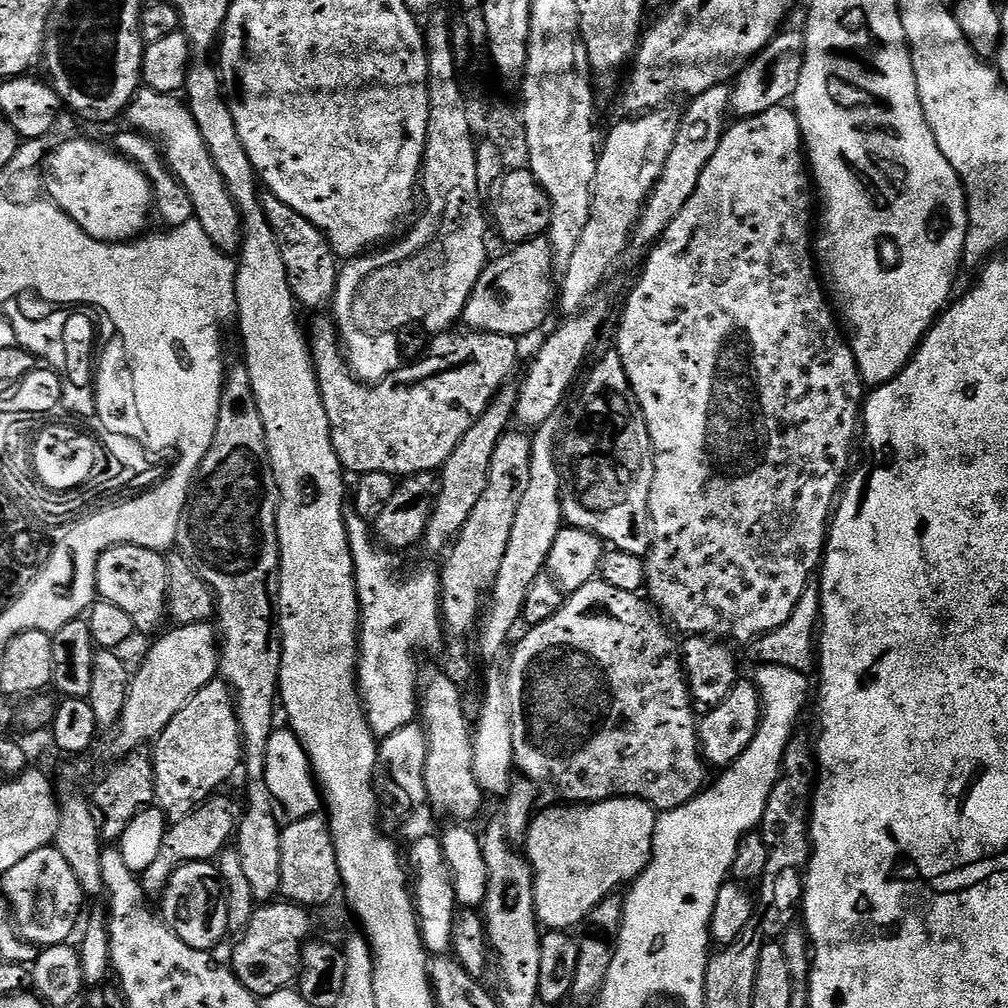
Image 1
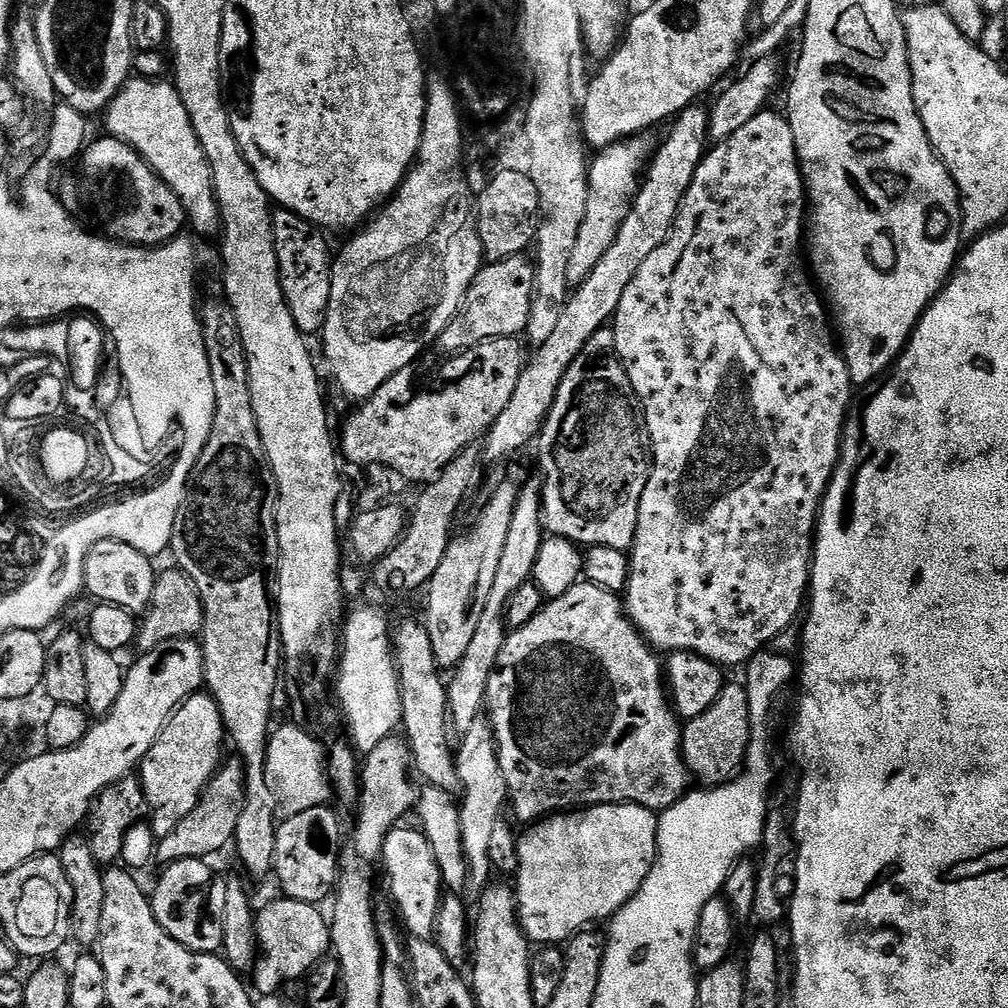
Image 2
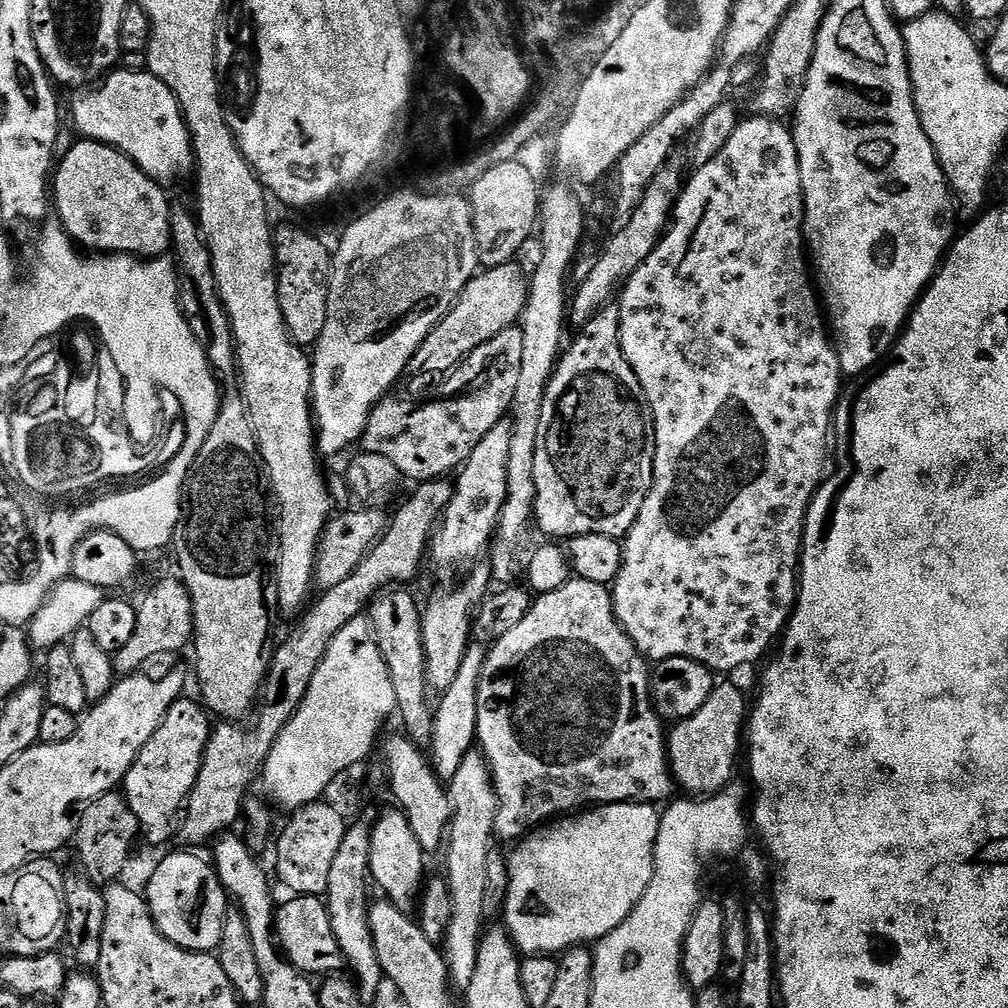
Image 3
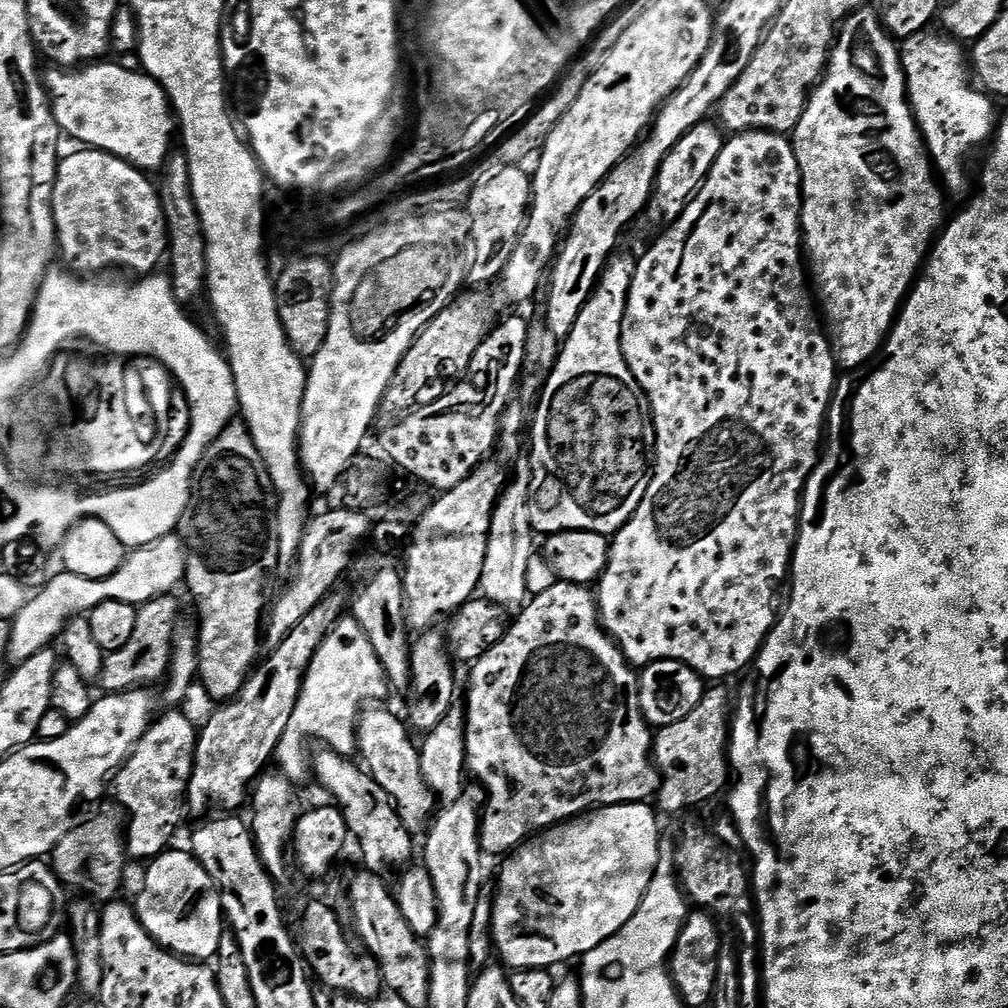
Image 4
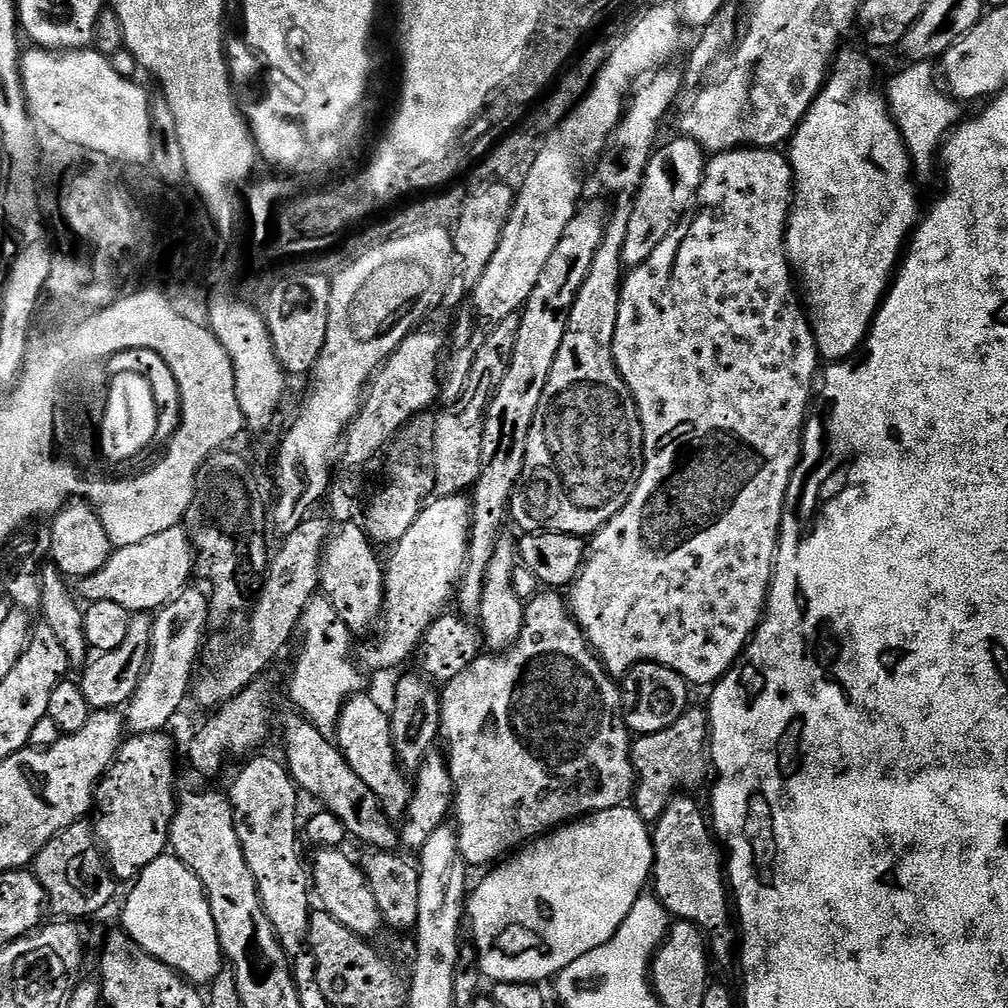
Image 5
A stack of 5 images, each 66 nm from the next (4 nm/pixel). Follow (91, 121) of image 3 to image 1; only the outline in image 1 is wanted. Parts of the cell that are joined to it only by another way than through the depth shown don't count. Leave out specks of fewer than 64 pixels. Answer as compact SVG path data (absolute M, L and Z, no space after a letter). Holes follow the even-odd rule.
M144 86L128 105L126 120L132 123L129 125L135 131L149 138L160 136L158 144L162 149L164 163L176 175L186 194L190 194L194 219L202 226L202 230L206 230L210 242L214 242L218 250L229 254L239 253L242 235L240 211L226 190L222 174L218 174L218 166L214 166L214 158L210 158L202 130L198 130L198 122L194 122L187 103L179 95L162 94Z

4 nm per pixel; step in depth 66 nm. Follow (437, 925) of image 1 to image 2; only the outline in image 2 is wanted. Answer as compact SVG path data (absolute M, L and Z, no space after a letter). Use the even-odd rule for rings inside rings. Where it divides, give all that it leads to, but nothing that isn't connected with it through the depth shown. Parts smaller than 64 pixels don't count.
M397 826L390 830L382 846L380 860L384 866L384 880L388 883L388 892L408 927L408 936L427 940L434 933L434 922L440 909L442 885L444 879L438 870L434 850L419 827L404 828Z

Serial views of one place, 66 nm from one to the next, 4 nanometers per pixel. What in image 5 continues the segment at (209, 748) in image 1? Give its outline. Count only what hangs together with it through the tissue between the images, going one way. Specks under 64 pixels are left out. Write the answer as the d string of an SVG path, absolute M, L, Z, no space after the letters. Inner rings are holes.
M167 731L129 735L96 788L94 808L100 817L94 820L94 831L117 881L135 881L150 862L169 851L178 787L176 744L168 735Z

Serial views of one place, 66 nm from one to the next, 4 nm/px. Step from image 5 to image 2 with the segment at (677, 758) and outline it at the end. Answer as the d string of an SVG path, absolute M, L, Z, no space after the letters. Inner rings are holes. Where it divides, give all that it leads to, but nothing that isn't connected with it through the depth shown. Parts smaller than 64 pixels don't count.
M728 682L706 714L698 714L698 718L683 725L680 749L684 751L684 765L688 767L691 779L701 780L704 786L715 786L728 783L741 771L751 740L752 724L747 690L743 683Z

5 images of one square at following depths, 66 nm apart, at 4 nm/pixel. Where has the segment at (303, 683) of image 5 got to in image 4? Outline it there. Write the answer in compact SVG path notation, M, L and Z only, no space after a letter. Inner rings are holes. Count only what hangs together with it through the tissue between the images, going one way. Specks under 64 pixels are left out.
M342 618L330 630L328 637L318 646L318 654L308 667L304 685L298 698L298 706L294 706L294 715L290 717L290 726L286 726L286 734L282 734L282 742L278 742L275 763L280 763L279 771L293 782L309 779L310 760L304 757L304 736L312 740L321 740L339 756L351 757L357 751L356 730L362 715L362 709L371 700L380 700L390 692L390 685L384 676L382 662L374 654L374 646L370 646L370 638L366 638L366 630L358 626L351 618Z

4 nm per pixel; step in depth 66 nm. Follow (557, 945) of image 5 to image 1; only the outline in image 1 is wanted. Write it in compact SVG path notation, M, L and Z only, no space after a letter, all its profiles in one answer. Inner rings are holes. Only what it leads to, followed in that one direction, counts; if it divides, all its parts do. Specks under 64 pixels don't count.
M621 796L610 800L597 800L575 806L552 807L556 808L548 808L545 812L540 810L533 815L526 841L526 855L529 864L532 865L532 886L534 888L534 902L536 903L536 919L548 930L572 930L582 923L586 918L586 914L590 914L590 910L594 910L594 906L598 906L598 902L602 902L607 896L619 893L621 891L620 887L623 889L625 886L631 885L636 877L644 873L644 867L648 865L649 860L652 858L652 843L654 842L654 830L656 829L658 813L645 800L636 800L632 796Z

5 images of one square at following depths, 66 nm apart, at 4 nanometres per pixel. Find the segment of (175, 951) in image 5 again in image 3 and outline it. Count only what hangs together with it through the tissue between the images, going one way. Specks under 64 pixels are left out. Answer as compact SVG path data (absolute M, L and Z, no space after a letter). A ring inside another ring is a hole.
M180 850L184 852L172 852L156 869L152 872L152 877L148 880L148 892L146 899L148 908L152 912L154 922L158 926L160 933L170 942L174 942L179 948L184 948L188 952L212 952L219 949L222 938L222 922L224 915L228 913L230 907L230 897L225 892L222 882L218 878L215 867L208 864L200 856L195 856L195 851Z

